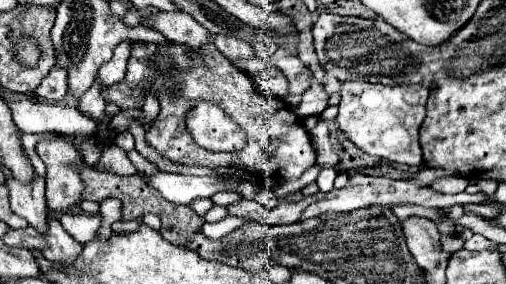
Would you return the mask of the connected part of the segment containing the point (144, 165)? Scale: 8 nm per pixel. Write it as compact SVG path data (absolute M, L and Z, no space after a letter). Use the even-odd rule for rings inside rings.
M137 150L127 152L127 156L129 156L129 158L131 158L131 162L133 162L133 164L139 168L139 172L141 172L143 176L147 176L147 178L149 178L149 176L155 176L157 172L161 172L161 170L159 170L159 168L157 168L153 162L149 162L147 158L143 158L143 156L141 156Z

